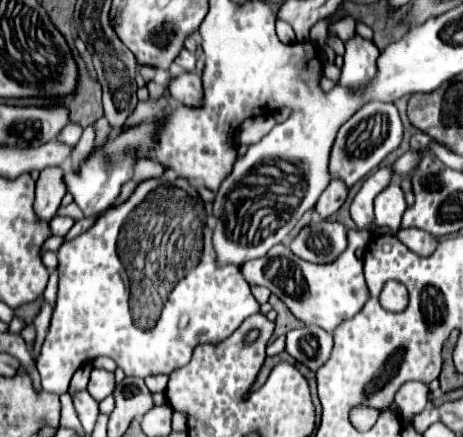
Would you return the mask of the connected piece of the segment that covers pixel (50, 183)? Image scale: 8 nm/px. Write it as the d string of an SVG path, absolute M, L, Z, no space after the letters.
M49 167L43 169L37 179L37 191L35 191L35 213L51 221L57 213L57 207L61 205L63 195L67 193L65 181L63 181L63 169L61 167Z

